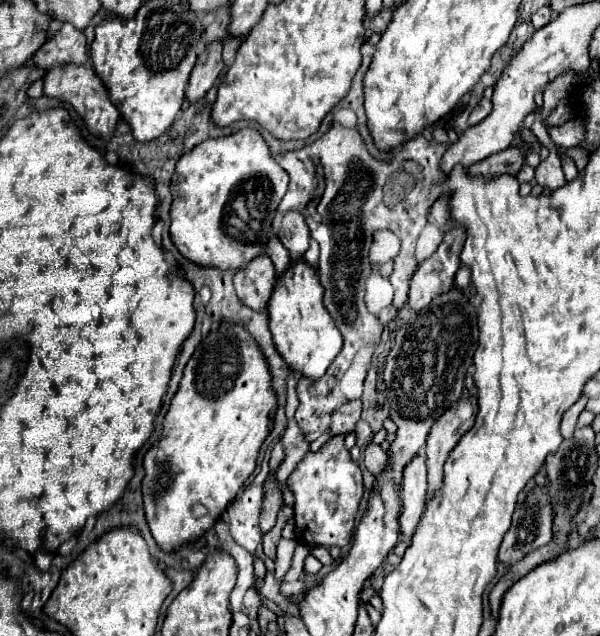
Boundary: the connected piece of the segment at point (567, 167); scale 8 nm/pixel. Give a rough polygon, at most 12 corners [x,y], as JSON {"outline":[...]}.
{"outline":[[562,154],[562,168],[566,180],[574,180],[578,170],[568,154]]}

